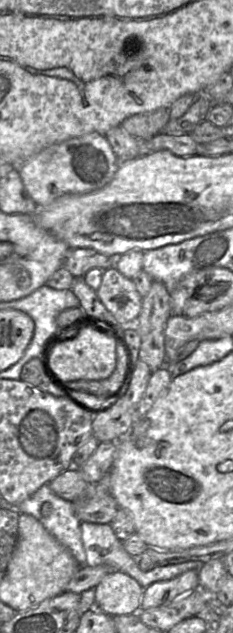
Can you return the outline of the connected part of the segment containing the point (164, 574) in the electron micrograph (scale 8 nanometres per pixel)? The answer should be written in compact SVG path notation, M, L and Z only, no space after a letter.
M81 522L80 529L87 566L107 565L113 569L118 569L134 578L144 589L154 582L172 579L189 570L198 570L203 565L200 561L186 561L176 564L156 565L148 571L142 571L138 566L137 557L131 556L124 549L122 541L116 537L110 524Z

